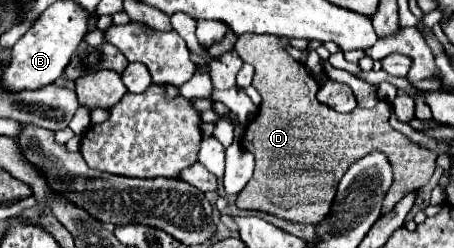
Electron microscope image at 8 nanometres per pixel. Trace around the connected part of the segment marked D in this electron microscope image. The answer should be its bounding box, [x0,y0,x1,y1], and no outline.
[235,33,437,223]

